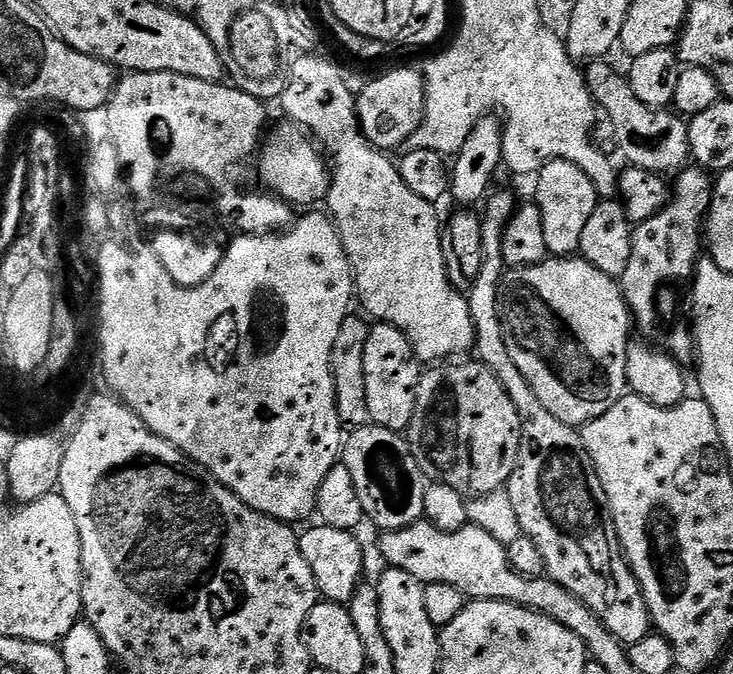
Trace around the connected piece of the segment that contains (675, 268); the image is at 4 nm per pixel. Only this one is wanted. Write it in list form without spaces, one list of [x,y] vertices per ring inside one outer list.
[[[699,166],[685,167],[675,180],[674,195],[667,207],[646,223],[635,225],[632,233],[632,258],[622,277],[622,291],[634,317],[635,327],[637,324],[641,334],[645,336],[641,337],[662,346],[663,351],[677,360],[687,362],[694,356],[693,329],[684,324],[660,324],[660,308],[664,312],[670,311],[676,304],[675,284],[679,280],[693,279],[698,267],[696,259],[700,256],[700,248],[702,252],[708,210],[714,197],[714,180]]]

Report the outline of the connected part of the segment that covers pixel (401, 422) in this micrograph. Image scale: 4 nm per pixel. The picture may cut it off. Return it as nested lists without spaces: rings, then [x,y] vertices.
[[[376,322],[371,325],[366,344],[366,402],[370,402],[370,421],[391,432],[407,433],[412,426],[416,413],[416,403],[420,397],[420,381],[422,379],[421,361],[416,358],[416,351],[410,346],[406,334],[393,324]]]

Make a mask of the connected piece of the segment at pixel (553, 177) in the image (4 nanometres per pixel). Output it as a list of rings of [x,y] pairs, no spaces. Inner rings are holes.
[[[555,160],[540,169],[535,180],[534,203],[542,210],[542,226],[546,230],[549,257],[575,257],[579,253],[586,224],[590,222],[590,216],[600,205],[602,197],[596,193],[594,182],[588,177],[586,170],[580,170],[578,166],[574,166],[574,162]]]

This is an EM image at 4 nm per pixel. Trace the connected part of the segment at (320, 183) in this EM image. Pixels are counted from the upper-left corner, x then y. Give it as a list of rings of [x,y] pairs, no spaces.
[[[283,123],[276,129],[273,127],[263,137],[262,147],[258,152],[260,176],[264,179],[265,184],[263,187],[269,193],[279,196],[280,199],[288,201],[293,206],[319,205],[316,203],[319,200],[321,203],[327,197],[328,188],[332,185],[329,161],[322,155],[321,149],[314,143],[313,137],[299,124]]]

